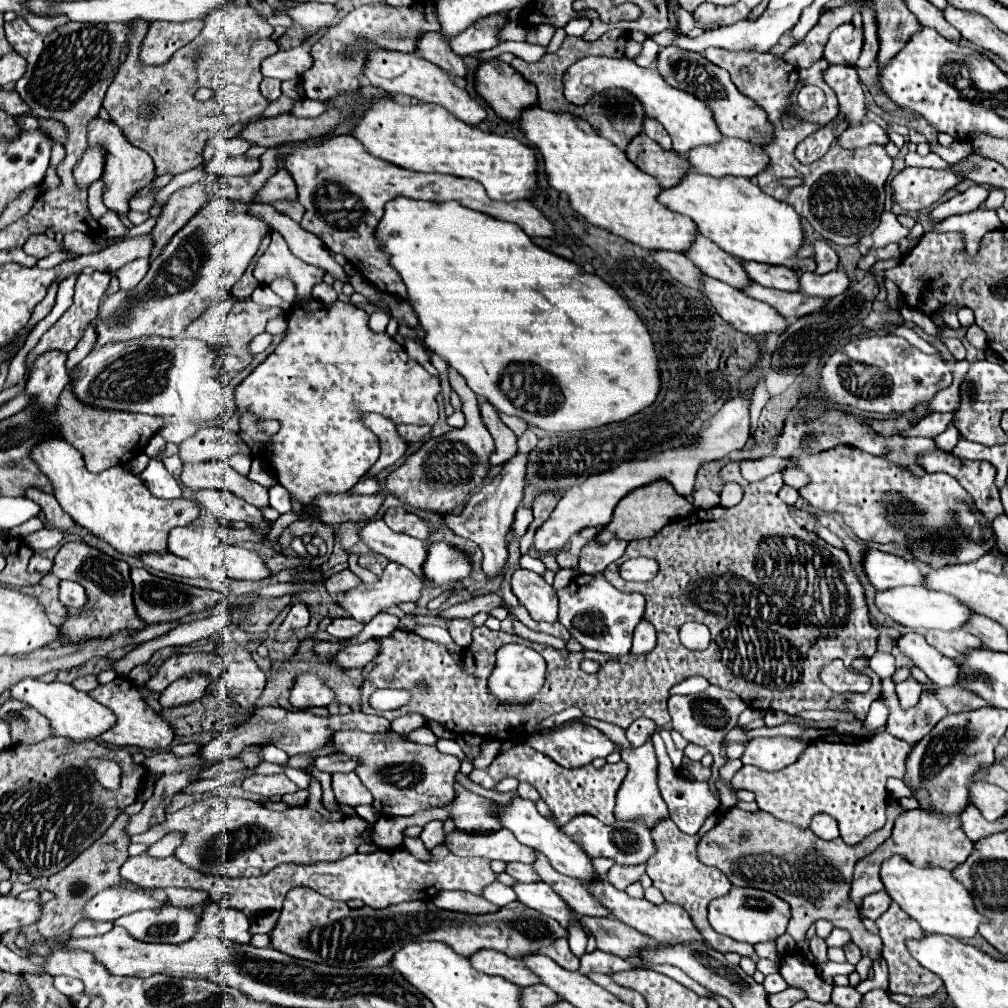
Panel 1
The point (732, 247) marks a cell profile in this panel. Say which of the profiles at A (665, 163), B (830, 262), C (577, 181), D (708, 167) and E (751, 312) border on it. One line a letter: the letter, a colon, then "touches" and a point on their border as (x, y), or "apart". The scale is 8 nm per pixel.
A: touches (678, 183)
B: touches (816, 264)
C: touches (677, 212)
D: touches (722, 176)
E: apart

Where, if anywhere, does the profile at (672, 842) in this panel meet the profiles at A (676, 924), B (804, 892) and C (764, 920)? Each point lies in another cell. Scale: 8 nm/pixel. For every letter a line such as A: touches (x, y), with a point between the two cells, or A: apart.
A: touches (690, 918)
B: touches (711, 865)
C: touches (715, 929)

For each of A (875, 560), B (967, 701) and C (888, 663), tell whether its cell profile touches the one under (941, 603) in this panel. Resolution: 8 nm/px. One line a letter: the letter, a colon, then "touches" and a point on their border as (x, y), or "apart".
A: touches (900, 586)
B: apart
C: apart

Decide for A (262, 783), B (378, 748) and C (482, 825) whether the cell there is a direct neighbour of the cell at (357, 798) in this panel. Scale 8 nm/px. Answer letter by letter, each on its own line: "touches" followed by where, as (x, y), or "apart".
A: apart
B: touches (365, 787)
C: apart

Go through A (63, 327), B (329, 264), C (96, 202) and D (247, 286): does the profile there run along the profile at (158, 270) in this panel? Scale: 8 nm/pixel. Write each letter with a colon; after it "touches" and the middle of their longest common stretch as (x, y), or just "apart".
A: touches (99, 305)
B: touches (258, 217)
C: apart
D: touches (242, 274)

